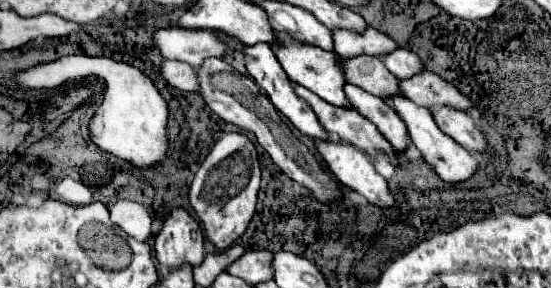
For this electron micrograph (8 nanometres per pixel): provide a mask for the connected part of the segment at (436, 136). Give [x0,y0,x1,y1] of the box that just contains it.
[384,95,478,183]

